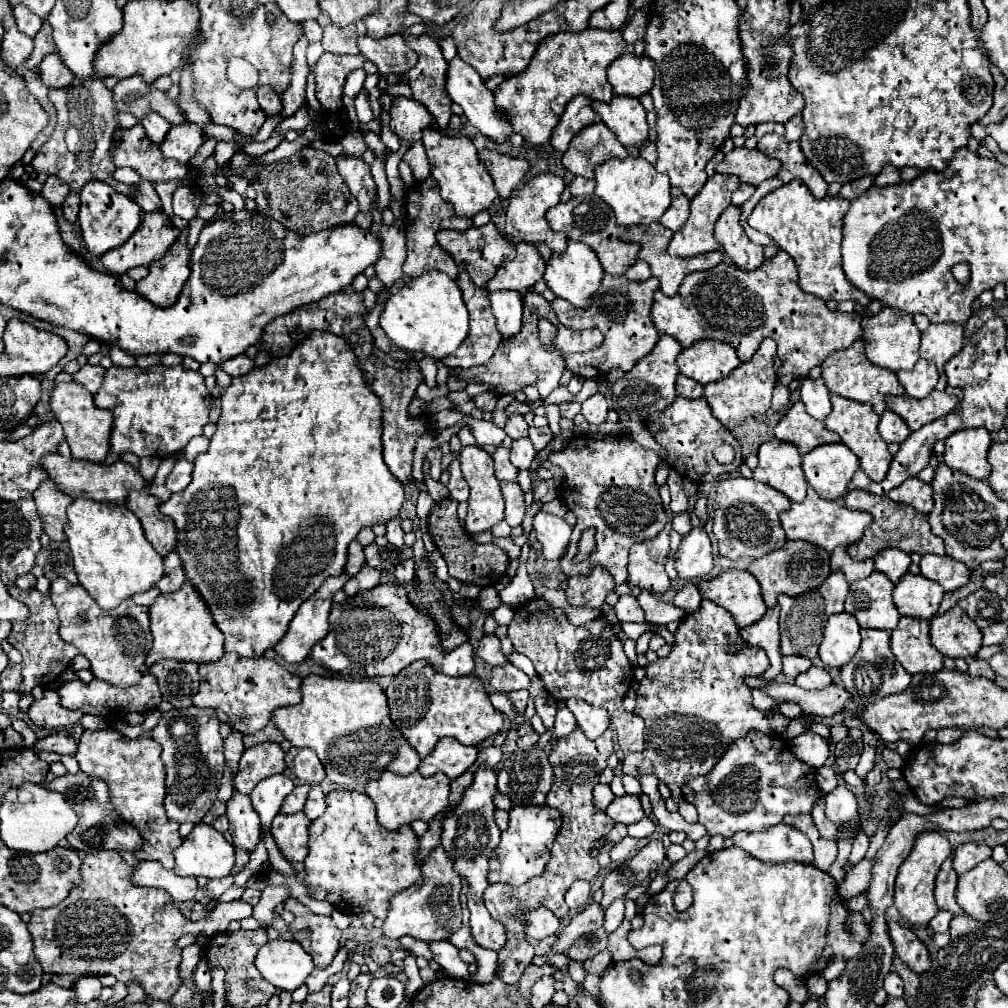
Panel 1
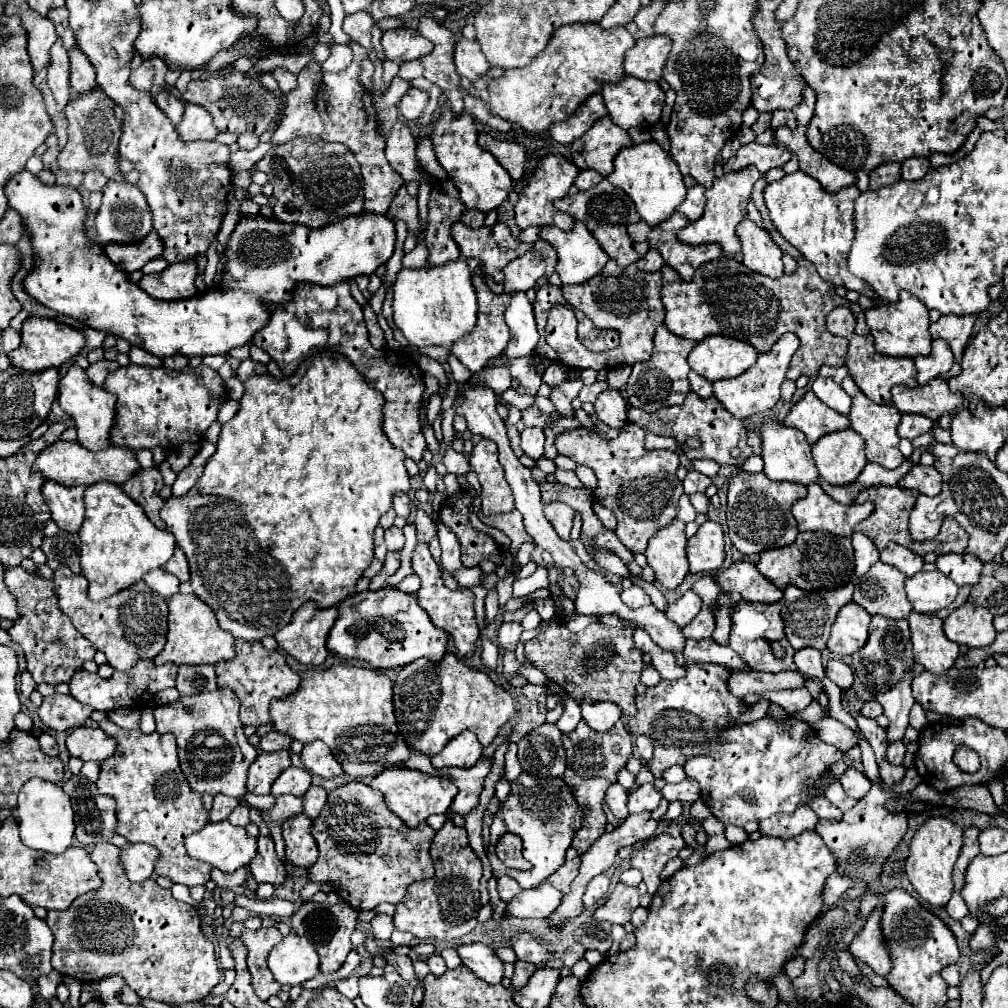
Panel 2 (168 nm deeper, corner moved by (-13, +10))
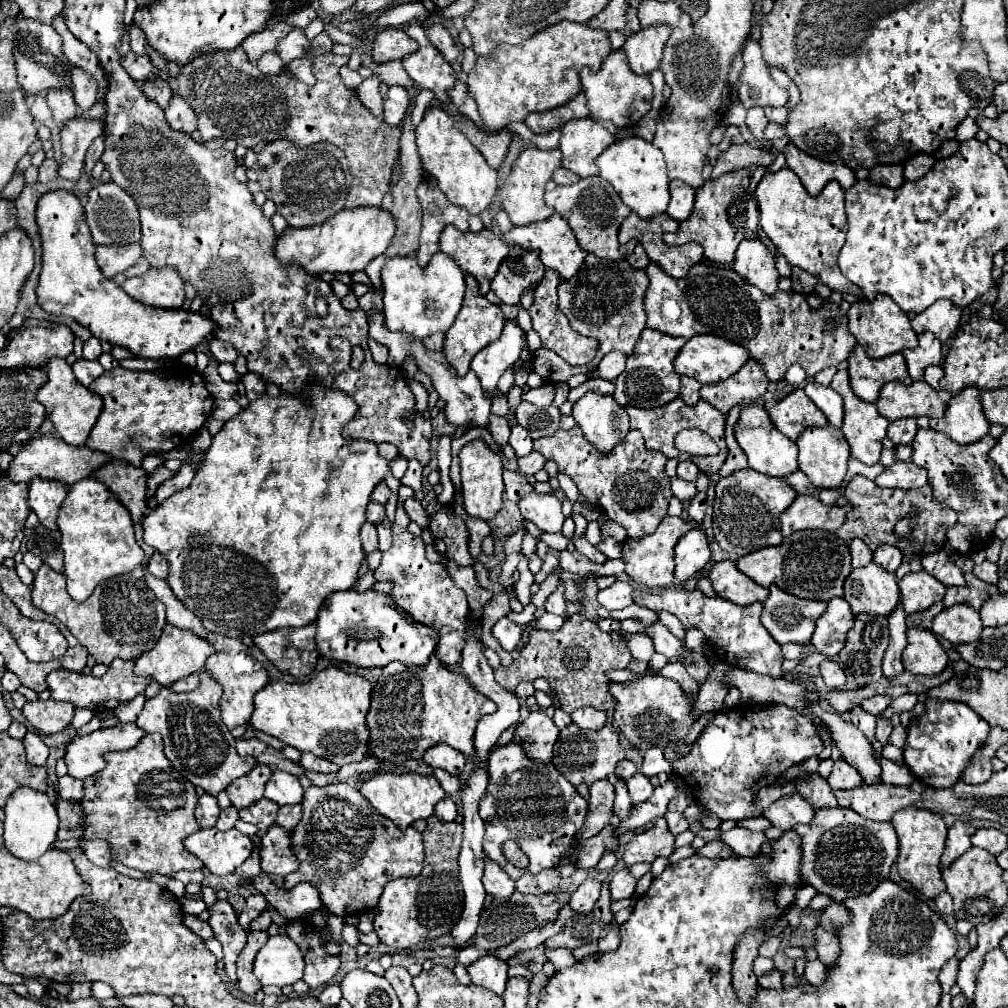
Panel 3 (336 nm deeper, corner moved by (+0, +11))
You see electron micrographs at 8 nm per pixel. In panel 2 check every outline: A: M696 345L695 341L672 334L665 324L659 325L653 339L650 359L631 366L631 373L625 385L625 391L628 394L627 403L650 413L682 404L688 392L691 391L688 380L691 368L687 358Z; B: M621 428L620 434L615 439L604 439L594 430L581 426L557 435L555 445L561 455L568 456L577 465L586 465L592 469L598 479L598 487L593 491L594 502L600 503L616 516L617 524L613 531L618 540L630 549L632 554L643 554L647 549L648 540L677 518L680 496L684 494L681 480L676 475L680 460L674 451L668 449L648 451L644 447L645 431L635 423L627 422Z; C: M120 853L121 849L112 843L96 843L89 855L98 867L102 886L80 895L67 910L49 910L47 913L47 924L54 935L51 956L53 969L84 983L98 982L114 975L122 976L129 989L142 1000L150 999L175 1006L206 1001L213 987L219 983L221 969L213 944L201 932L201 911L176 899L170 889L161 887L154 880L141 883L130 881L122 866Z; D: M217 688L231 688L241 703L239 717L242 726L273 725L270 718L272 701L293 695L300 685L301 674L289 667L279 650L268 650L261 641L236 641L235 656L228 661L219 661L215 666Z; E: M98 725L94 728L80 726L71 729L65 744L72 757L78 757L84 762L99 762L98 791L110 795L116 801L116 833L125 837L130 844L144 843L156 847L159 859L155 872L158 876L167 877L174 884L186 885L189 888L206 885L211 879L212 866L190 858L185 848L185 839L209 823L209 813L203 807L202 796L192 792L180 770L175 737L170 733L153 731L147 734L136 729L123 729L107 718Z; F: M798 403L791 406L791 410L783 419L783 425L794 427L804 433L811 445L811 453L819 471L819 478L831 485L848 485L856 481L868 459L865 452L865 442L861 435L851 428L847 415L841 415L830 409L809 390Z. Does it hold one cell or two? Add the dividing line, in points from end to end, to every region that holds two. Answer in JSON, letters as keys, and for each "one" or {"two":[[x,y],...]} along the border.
{"A":"one","B":"one","C":"one","D":"one","E":{"two":[[98,726],[115,741],[114,752],[99,762]]},"F":{"two":[[850,428],[828,432],[811,446]]}}

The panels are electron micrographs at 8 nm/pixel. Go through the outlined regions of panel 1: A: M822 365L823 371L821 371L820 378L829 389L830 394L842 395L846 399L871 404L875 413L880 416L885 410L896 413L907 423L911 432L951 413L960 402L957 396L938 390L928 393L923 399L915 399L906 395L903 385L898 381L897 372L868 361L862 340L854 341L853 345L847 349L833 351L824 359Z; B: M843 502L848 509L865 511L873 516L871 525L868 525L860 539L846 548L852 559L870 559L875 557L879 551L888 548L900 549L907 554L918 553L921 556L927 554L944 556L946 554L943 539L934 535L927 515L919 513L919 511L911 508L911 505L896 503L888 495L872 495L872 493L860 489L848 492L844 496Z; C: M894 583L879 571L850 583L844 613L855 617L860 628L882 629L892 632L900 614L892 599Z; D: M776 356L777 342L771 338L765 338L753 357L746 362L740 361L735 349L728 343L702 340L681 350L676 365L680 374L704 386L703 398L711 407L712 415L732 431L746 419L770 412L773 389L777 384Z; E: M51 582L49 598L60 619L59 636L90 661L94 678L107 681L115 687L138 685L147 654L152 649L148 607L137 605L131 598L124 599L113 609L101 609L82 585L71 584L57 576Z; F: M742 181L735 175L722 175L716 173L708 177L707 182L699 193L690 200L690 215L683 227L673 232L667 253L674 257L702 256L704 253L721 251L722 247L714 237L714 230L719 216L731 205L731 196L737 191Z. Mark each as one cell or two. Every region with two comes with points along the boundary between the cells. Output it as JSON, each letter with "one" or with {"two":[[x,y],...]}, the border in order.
{"A":{"two":[[905,394],[887,394],[884,397],[886,409]]},"B":"one","C":"one","D":{"two":[[742,362],[720,380],[703,385]]},"E":"one","F":"one"}

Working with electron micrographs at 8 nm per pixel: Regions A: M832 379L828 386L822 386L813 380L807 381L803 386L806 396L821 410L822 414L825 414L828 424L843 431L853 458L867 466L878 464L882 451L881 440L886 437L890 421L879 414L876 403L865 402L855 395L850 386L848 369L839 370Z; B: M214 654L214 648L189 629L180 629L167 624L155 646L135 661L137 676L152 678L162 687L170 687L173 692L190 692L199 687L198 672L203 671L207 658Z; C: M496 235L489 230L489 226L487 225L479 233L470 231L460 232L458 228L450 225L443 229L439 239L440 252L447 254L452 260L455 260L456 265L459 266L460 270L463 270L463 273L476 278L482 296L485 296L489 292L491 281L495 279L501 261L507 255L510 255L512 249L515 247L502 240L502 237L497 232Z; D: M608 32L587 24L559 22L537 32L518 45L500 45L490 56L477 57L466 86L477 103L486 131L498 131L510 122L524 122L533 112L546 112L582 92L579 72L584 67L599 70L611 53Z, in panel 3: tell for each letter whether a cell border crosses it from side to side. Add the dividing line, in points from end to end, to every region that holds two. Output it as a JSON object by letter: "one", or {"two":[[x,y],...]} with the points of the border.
{"A":{"two":[[830,385],[843,402],[843,419],[840,427]]},"B":{"two":[[197,673],[190,673],[181,677],[173,682],[170,687]]},"C":"one","D":"one"}

